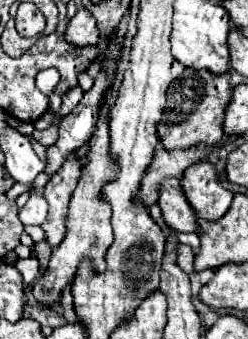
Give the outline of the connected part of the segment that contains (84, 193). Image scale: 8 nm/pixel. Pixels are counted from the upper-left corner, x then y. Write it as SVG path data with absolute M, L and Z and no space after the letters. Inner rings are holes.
M103 104L99 108L97 128L95 128L91 140L89 140L85 160L87 162L83 164L79 184L77 184L77 188L71 196L71 202L69 202L69 216L67 216L67 224L65 224L67 226L65 240L53 250L45 274L31 288L35 300L45 304L45 306L51 306L61 298L61 294L73 282L73 278L77 274L77 268L85 258L91 262L93 272L101 274L105 270L105 252L113 242L113 230L111 230L111 220L109 220L111 218L111 208L109 208L109 204L105 204L101 200L101 190L103 190L105 184L109 184L109 182L113 182L113 178L117 178L119 168L117 168L117 162L113 160L111 150L109 150L109 118L103 110Z

